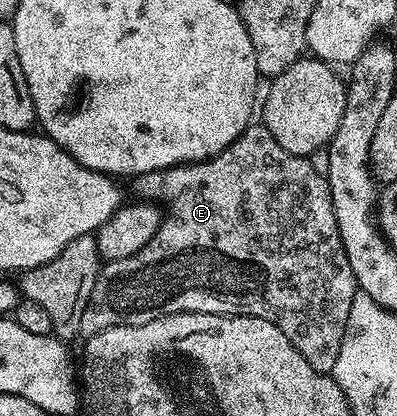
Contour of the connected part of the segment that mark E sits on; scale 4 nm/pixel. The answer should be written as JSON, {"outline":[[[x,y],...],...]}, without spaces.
{"outline":[[[249,125],[219,155],[205,159],[202,163],[185,163],[182,167],[166,167],[153,173],[141,173],[130,180],[131,191],[136,200],[158,205],[165,214],[159,220],[159,228],[154,237],[133,257],[124,260],[113,260],[99,272],[99,279],[93,285],[90,301],[85,305],[85,313],[81,313],[79,335],[90,337],[110,327],[121,325],[145,325],[145,321],[153,321],[162,315],[177,313],[205,313],[206,315],[252,315],[265,317],[265,321],[273,321],[285,337],[318,371],[334,372],[337,365],[337,353],[341,353],[341,341],[345,337],[345,325],[349,321],[349,305],[353,305],[356,293],[353,269],[349,269],[349,257],[341,245],[341,233],[337,233],[337,217],[333,217],[333,201],[329,197],[327,176],[317,173],[307,157],[289,153],[289,149],[281,149],[277,145],[273,133],[262,125]]]}

